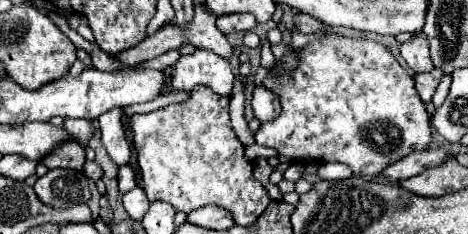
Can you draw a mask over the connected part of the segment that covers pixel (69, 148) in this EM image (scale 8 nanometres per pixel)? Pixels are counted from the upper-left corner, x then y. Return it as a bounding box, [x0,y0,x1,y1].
[40,142,86,170]

